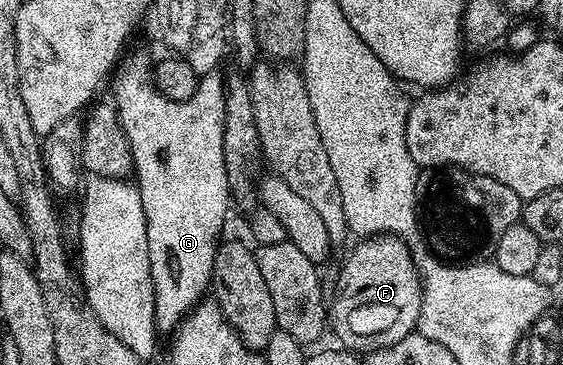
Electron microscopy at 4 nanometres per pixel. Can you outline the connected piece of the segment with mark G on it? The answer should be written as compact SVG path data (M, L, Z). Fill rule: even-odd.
M142 55L125 60L122 76L114 85L112 106L118 115L118 124L130 143L130 156L134 162L133 178L144 205L146 232L148 233L148 261L154 286L154 326L159 332L170 333L203 302L202 295L211 290L214 278L214 254L223 238L226 206L231 206L228 173L222 153L221 129L226 118L227 88L222 88L218 73L199 78L198 88L188 101L174 103L154 88L152 63Z

